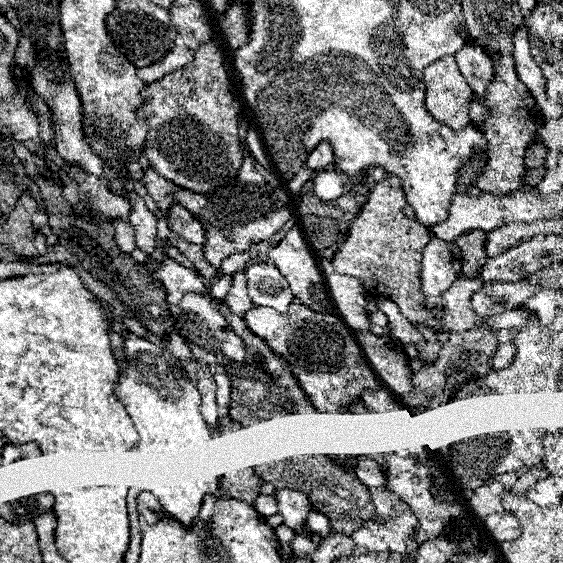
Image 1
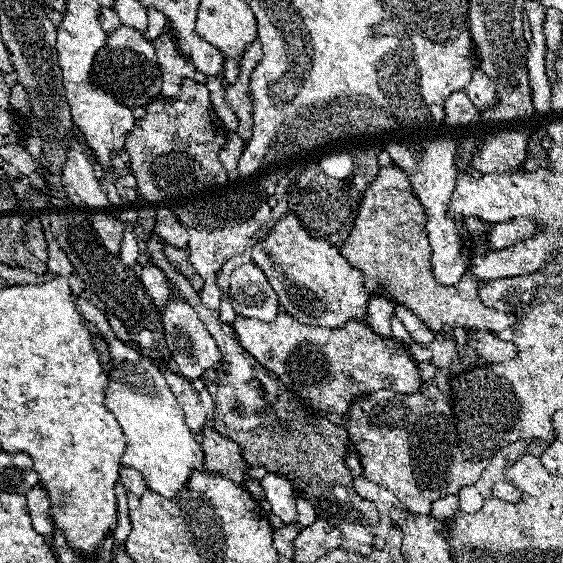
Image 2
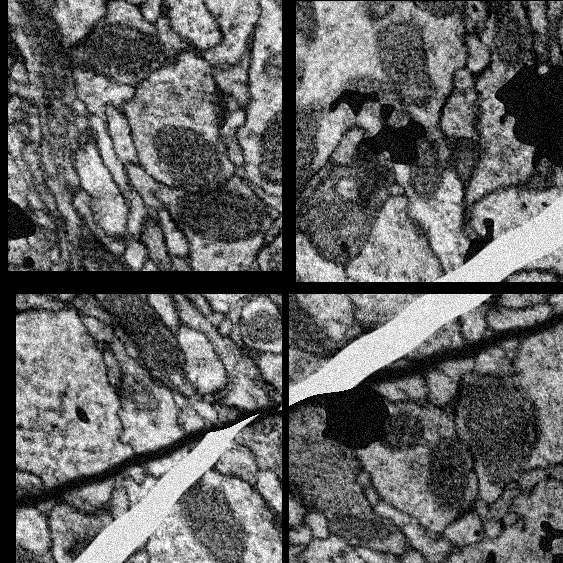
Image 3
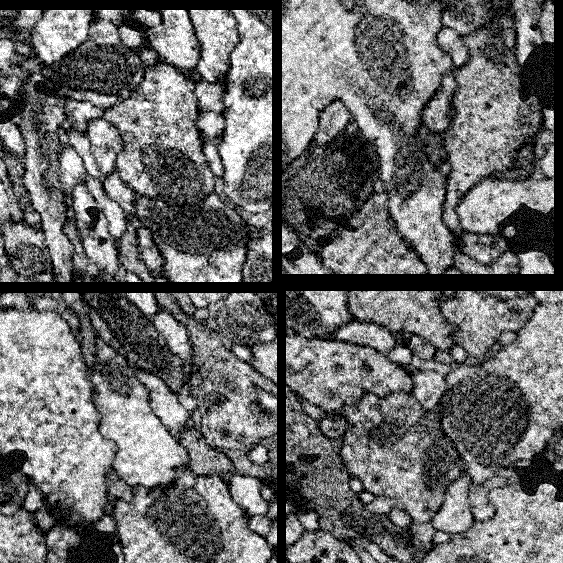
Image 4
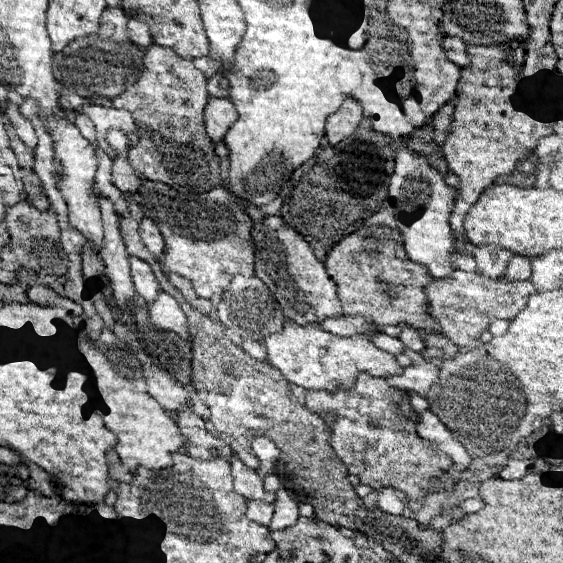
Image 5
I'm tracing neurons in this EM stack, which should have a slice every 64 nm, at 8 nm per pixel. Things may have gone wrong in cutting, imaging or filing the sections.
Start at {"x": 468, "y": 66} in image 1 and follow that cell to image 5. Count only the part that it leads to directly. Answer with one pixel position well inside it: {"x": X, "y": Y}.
{"x": 454, "y": 49}

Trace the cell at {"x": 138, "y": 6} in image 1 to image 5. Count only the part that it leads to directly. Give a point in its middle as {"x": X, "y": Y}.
{"x": 107, "y": 64}

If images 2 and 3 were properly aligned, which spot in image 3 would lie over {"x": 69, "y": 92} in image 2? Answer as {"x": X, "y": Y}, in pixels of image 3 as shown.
{"x": 71, "y": 64}

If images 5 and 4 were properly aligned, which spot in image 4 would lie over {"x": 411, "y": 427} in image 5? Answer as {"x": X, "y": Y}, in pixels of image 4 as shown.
{"x": 415, "y": 436}

